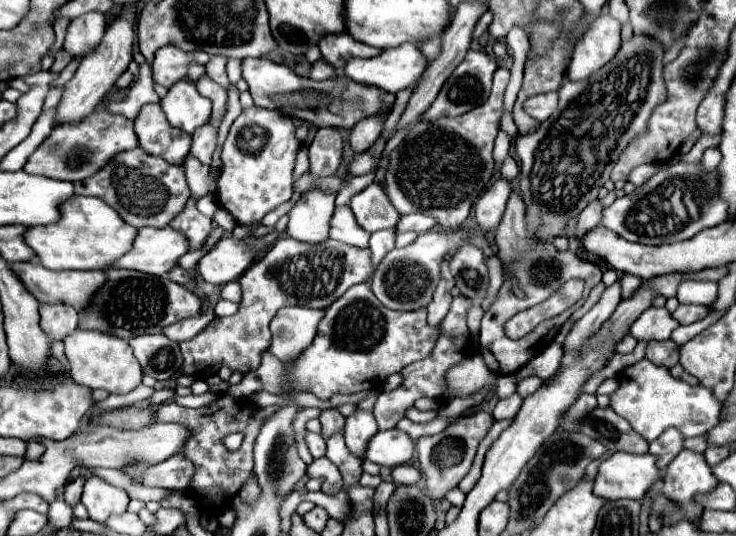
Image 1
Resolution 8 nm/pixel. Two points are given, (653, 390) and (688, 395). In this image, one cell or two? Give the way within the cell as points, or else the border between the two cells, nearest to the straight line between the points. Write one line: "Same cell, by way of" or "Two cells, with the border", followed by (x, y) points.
Same cell, by way of (680, 392)

